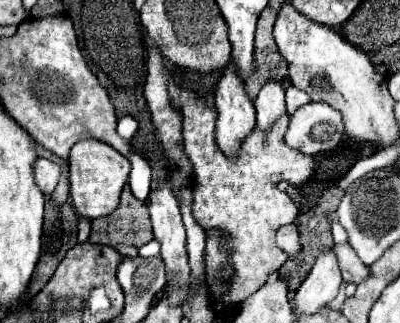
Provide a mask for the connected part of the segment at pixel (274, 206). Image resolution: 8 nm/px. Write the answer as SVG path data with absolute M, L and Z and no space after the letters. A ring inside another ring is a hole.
M195 97L187 99L181 105L183 113L183 147L185 155L189 157L195 173L195 189L193 189L193 217L195 221L205 229L219 229L223 239L221 239L221 249L227 253L227 261L233 269L229 281L227 281L227 291L223 291L223 303L229 307L241 305L249 295L253 295L259 287L263 287L265 279L269 273L281 269L281 265L287 261L287 255L275 245L275 233L279 227L289 225L297 217L297 207L289 199L287 193L279 191L279 181L289 181L291 185L303 185L311 175L313 175L313 159L309 155L301 155L299 151L293 151L289 145L285 145L283 135L285 127L289 123L289 115L281 115L271 129L259 129L255 127L241 143L241 151L237 157L227 157L223 151L219 151L217 141L215 141L215 121L217 121L217 111L215 107L209 107L205 99Z

